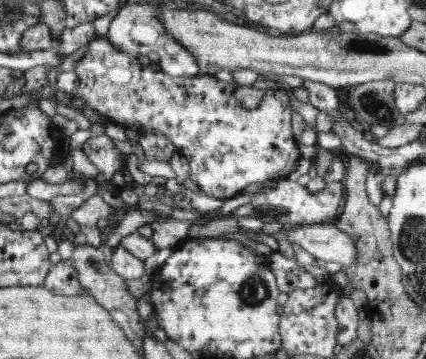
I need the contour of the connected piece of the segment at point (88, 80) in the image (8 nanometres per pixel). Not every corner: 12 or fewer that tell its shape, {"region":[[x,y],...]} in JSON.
{"region":[[104,35],[74,92],[164,134],[225,201],[301,158],[285,86],[246,109],[210,74],[144,69]]}

